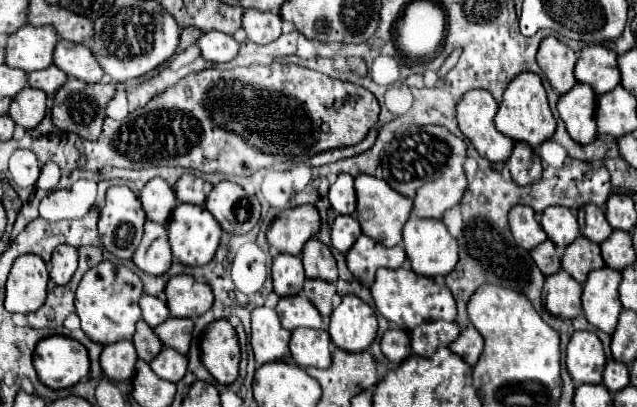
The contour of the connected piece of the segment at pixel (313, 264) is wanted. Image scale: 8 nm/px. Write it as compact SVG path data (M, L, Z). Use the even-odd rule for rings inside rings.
M311 238L303 252L301 252L301 260L305 266L305 274L307 278L321 278L327 282L337 282L337 264L335 258L331 254L331 250L321 244L319 240Z

